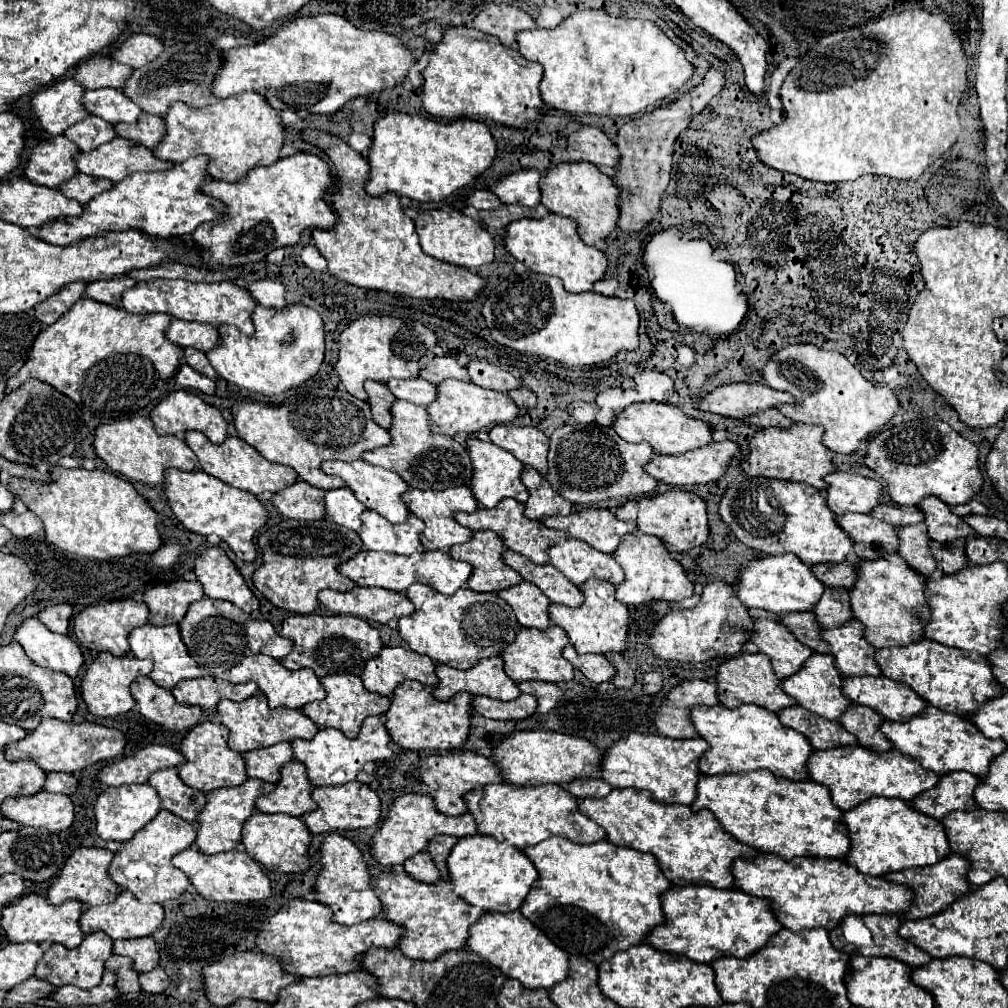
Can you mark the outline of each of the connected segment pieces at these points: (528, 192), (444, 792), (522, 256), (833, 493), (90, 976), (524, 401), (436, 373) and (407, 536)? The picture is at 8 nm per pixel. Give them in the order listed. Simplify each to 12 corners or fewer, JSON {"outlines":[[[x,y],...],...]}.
{"outlines":[[[522,169],[490,185],[504,205],[540,203],[538,171]],[[470,751],[420,761],[426,795],[444,815],[466,813],[464,793],[502,783]],[[556,213],[506,227],[504,245],[530,271],[590,291],[608,261]],[[858,473],[826,475],[834,515],[868,513],[882,485]],[[90,933],[76,949],[52,945],[34,977],[54,987],[100,983],[112,939]],[[520,387],[508,391],[518,407],[534,407],[536,395],[530,389]],[[434,357],[418,377],[438,385],[444,379],[470,381],[452,357]],[[364,511],[364,549],[416,555],[424,547],[424,521],[416,515],[400,525]]]}

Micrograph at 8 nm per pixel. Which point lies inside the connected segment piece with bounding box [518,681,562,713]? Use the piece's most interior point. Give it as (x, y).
(547, 694)

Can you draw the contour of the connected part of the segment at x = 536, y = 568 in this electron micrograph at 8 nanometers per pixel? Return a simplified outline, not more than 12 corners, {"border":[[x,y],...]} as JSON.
{"border":[[504,551],[506,565],[534,583],[550,601],[568,607],[582,593],[554,567]]}

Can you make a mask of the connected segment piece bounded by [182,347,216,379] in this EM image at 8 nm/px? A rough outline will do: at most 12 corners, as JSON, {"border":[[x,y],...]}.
{"border":[[184,347],[188,367],[210,379],[216,371],[202,351]]}

